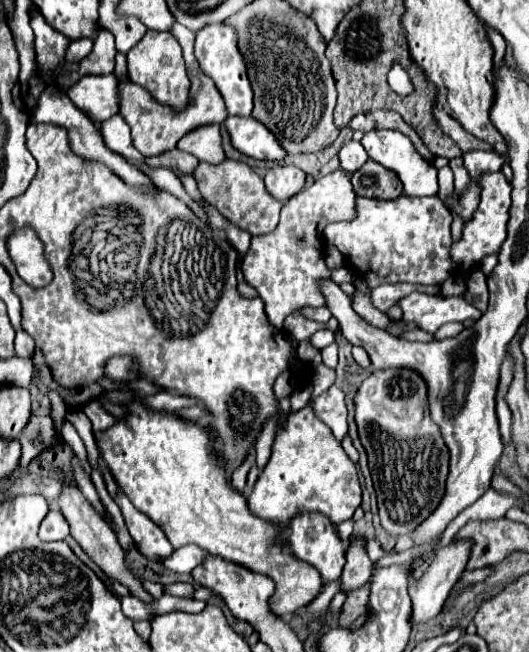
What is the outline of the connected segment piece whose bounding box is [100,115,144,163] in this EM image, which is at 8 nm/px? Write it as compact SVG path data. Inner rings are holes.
M114 115L110 119L106 119L102 125L100 125L100 131L102 131L102 137L104 137L104 145L126 157L126 159L132 159L132 161L138 161L138 163L144 163L144 157L134 149L132 145L132 139L130 139L130 127L128 123L124 121L124 117L120 115Z

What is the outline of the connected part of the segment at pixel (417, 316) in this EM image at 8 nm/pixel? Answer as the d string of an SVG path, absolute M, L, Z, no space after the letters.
M412 293L398 301L402 307L404 319L414 321L420 329L434 333L440 325L448 321L464 321L464 319L478 319L482 315L472 303L464 297L442 297L442 295L426 295L426 293Z

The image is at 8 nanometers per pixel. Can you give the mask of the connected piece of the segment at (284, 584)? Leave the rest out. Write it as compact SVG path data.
M132 403L130 411L132 413L126 419L120 419L114 427L94 433L94 439L106 467L112 471L112 477L116 479L122 493L132 501L132 505L148 515L158 527L162 527L174 549L194 543L212 555L220 555L252 571L266 573L276 583L274 595L270 597L270 611L276 617L292 615L306 607L322 589L320 575L316 569L312 569L312 565L296 561L292 553L288 553L288 547L280 547L280 529L254 517L248 511L246 497L228 485L224 467L208 453L208 445L212 441L210 431L200 425L186 425L174 413L148 411L140 403Z

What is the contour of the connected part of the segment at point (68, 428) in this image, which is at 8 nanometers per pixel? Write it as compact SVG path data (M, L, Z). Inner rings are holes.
M65 421L63 425L62 436L66 444L70 446L72 450L76 453L80 464L86 474L90 476L92 469L89 465L89 462L87 461L88 459L85 445L77 431L69 421Z

